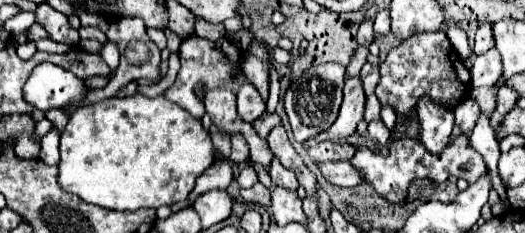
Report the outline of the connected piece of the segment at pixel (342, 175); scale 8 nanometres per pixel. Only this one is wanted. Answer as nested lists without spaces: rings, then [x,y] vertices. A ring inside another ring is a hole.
[[[324,162],[318,164],[324,178],[336,186],[358,186],[362,184],[362,176],[350,166],[350,162]]]

